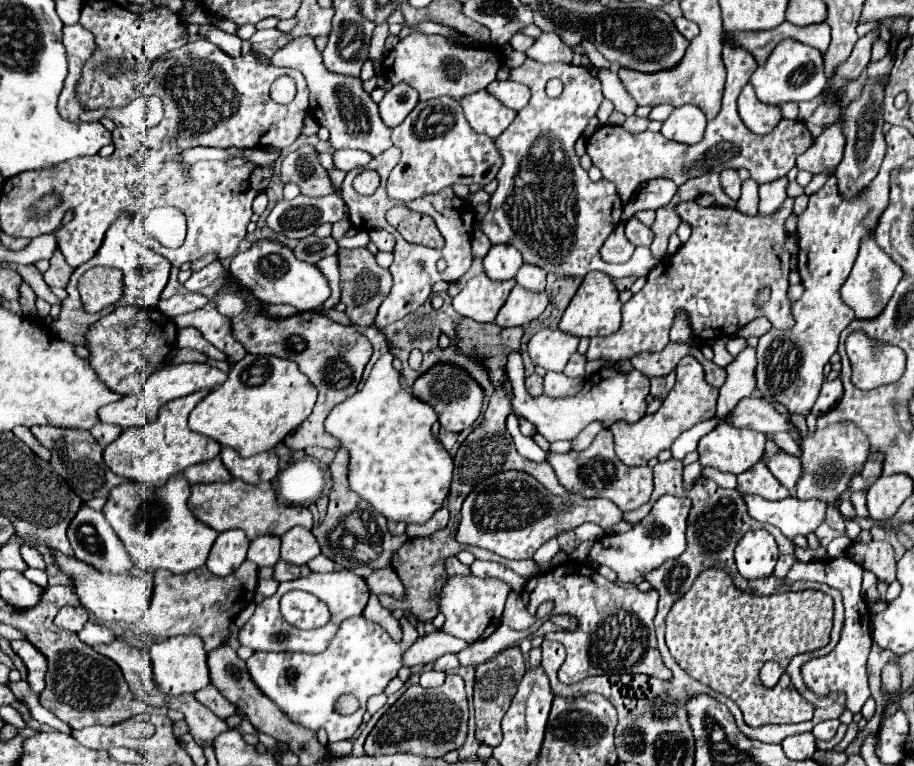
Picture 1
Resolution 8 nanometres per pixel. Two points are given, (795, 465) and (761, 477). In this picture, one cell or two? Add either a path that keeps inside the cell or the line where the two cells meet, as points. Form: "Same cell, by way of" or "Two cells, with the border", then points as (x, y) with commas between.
Two cells, with the border (766, 460), (767, 468), (773, 473), (773, 476), (787, 490), (793, 492)

